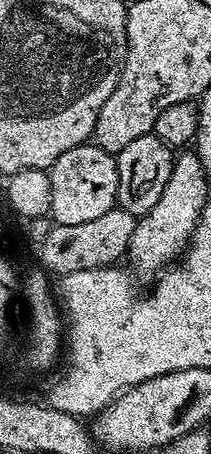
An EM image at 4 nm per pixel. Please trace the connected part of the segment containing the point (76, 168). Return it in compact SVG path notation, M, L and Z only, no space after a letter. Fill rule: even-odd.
M92 141L81 143L76 149L68 149L68 153L60 153L56 161L48 168L52 185L52 205L49 218L57 225L81 225L84 221L93 221L116 206L120 173L117 158L111 152L100 149Z

